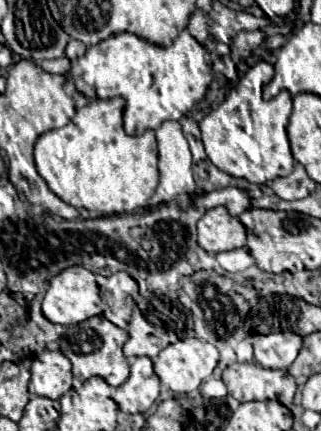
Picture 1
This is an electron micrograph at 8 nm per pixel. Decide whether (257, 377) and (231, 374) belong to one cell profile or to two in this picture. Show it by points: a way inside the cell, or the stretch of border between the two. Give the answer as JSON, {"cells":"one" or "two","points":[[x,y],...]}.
{"cells":"one","points":[[247,380]]}

